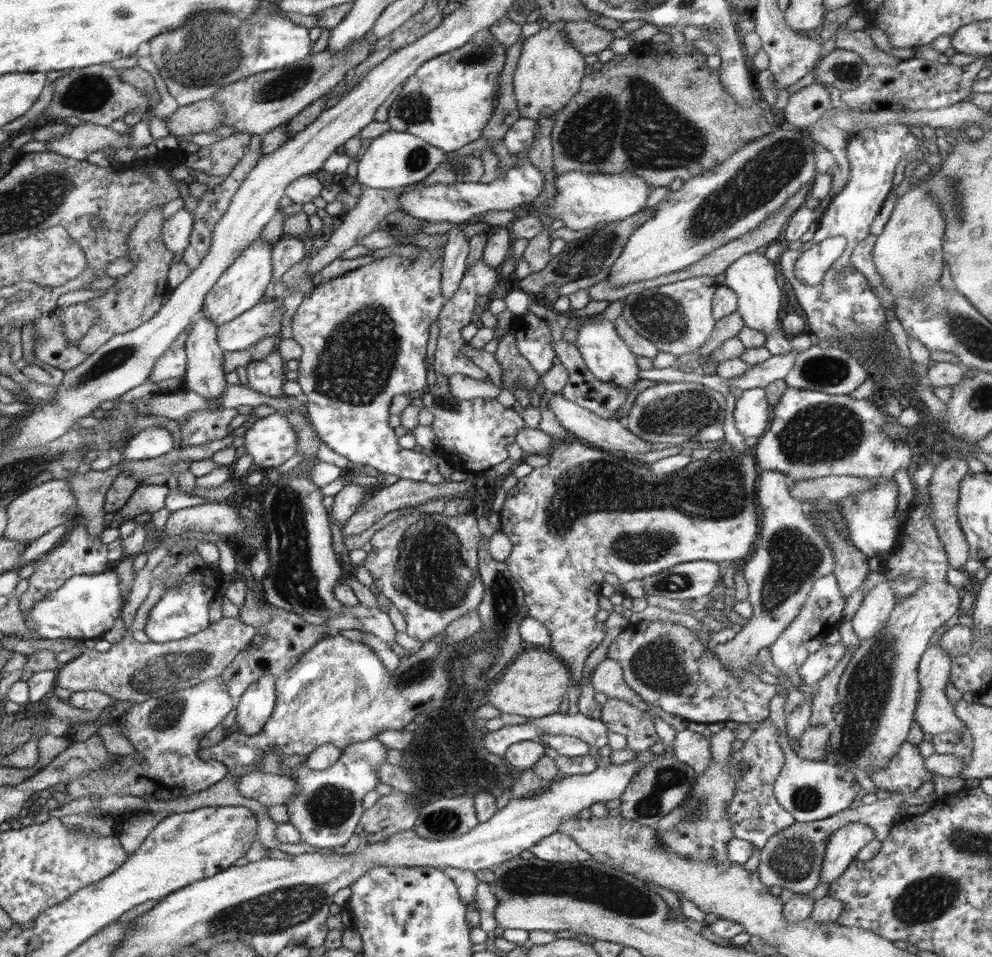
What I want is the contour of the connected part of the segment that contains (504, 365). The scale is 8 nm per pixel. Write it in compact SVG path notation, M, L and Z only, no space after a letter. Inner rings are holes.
M508 332L506 336L499 340L495 352L495 358L501 364L501 388L506 388L515 393L515 399L520 402L521 406L531 406L530 394L525 394L527 390L533 390L538 384L541 374L528 362L528 359L517 349L515 336Z

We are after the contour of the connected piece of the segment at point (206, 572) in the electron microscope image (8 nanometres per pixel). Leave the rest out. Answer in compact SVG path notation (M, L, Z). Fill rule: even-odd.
M206 566L199 568L192 574L186 574L187 580L181 586L167 588L166 593L148 614L148 622L144 632L148 635L150 641L163 644L183 640L207 630L208 626L211 626L210 618L208 618L208 606L216 596L220 595L221 575L220 569L216 571Z

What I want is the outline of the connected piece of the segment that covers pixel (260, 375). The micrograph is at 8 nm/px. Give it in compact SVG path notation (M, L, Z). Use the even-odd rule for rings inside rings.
M272 352L264 360L251 362L246 366L247 379L255 391L275 397L290 397L282 393L285 383L284 373L286 371L285 359Z

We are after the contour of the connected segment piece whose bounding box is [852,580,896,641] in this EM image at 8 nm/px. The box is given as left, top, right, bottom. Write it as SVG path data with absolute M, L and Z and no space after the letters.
M887 580L879 583L863 598L852 620L854 632L861 641L876 637L886 627L886 619L892 613L895 603L895 594Z

